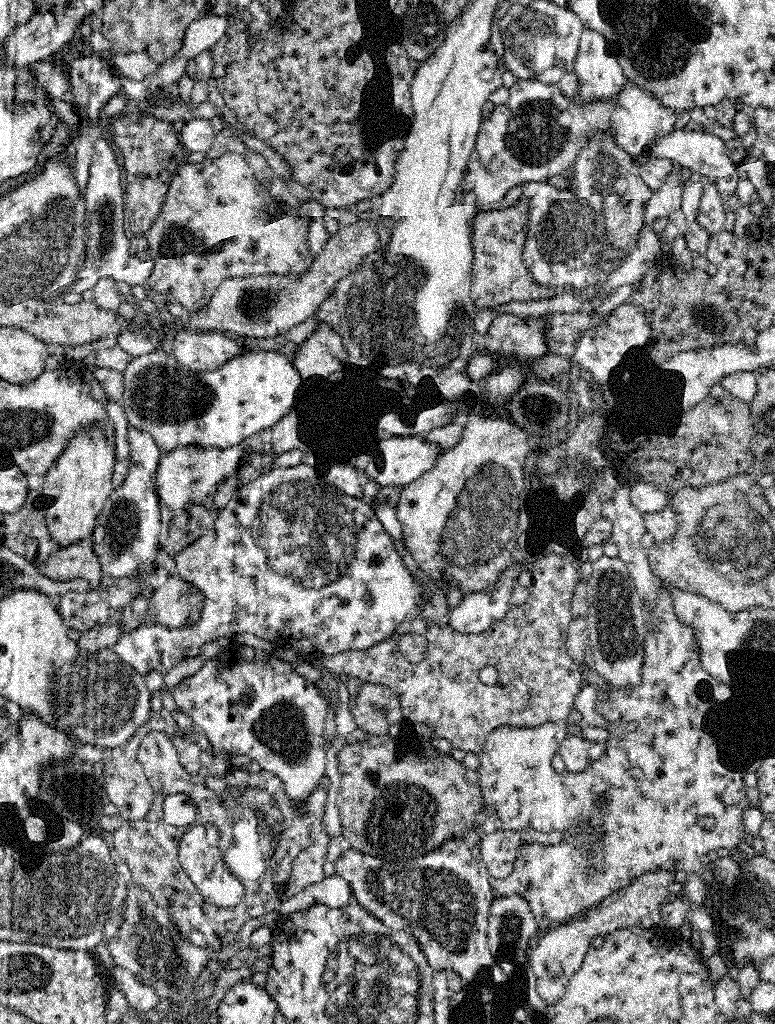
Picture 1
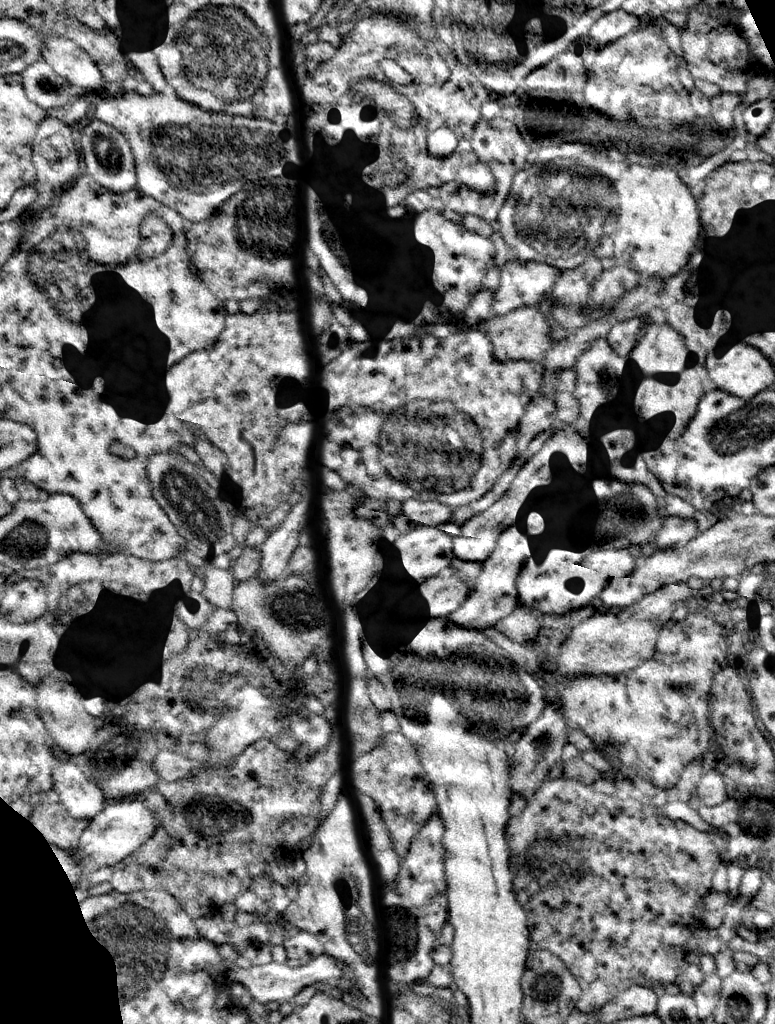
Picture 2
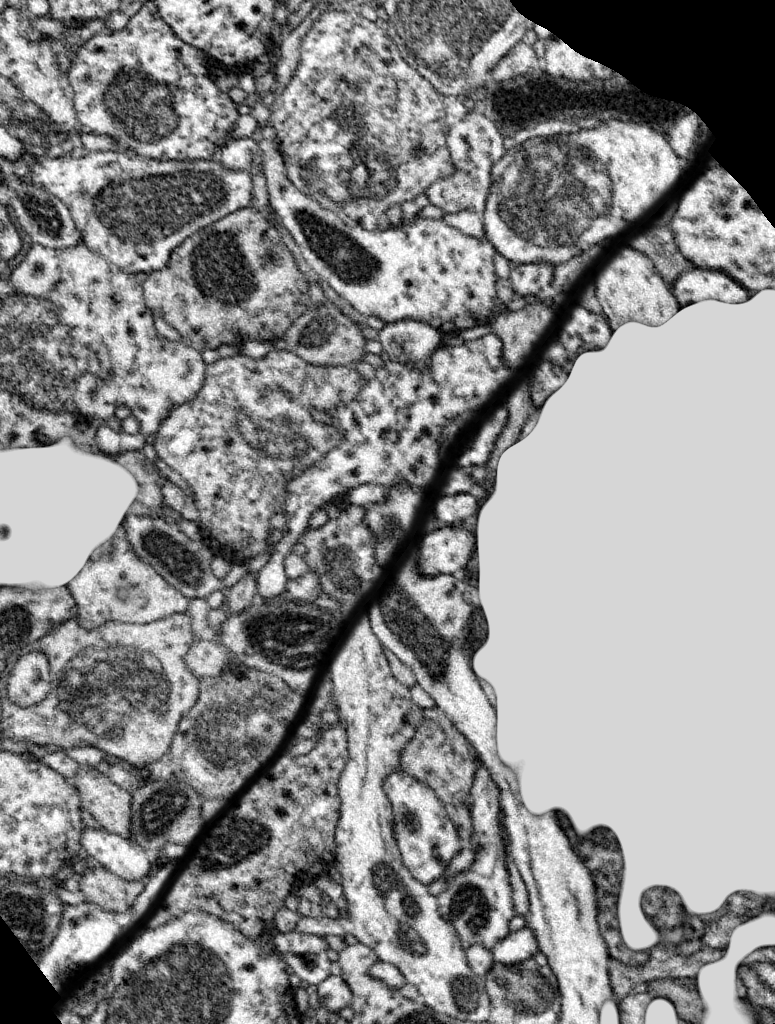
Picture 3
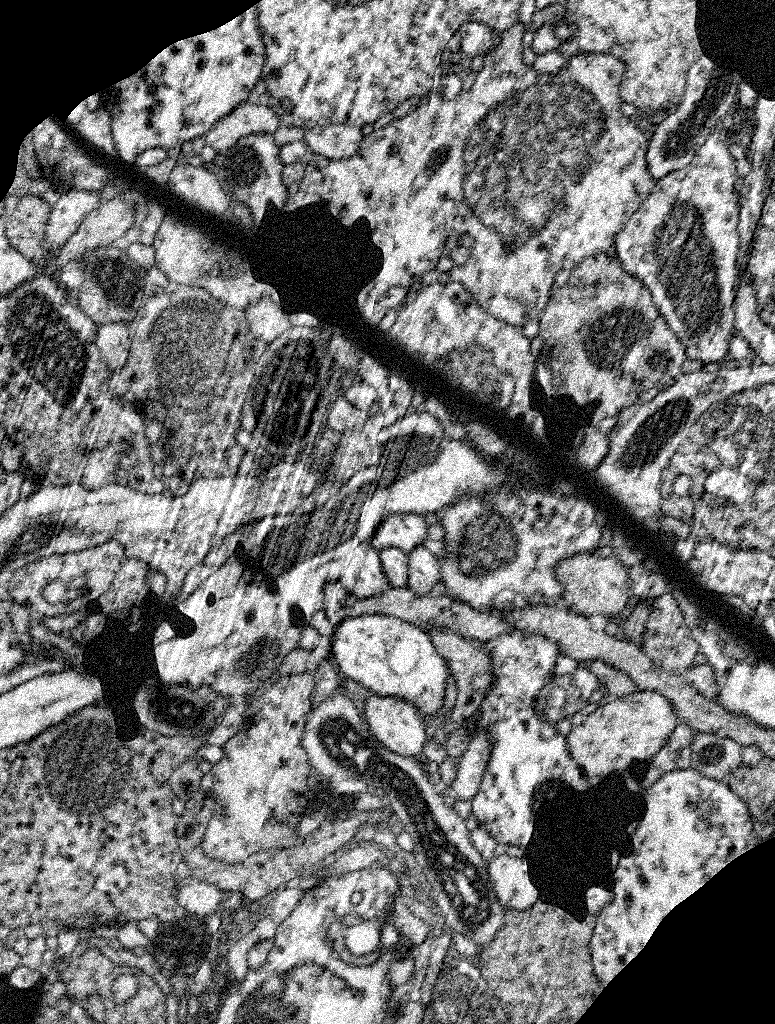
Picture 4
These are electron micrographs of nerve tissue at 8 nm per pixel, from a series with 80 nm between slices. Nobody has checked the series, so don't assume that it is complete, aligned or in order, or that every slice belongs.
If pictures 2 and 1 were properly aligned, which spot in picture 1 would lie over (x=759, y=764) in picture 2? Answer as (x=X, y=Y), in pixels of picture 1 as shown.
(x=142, y=142)

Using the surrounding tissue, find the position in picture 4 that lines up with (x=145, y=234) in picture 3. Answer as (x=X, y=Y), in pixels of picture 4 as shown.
(x=655, y=251)

